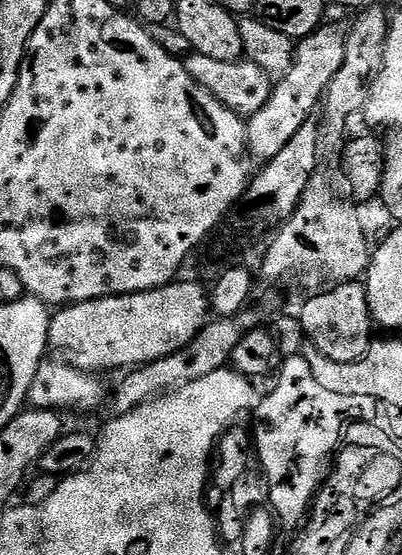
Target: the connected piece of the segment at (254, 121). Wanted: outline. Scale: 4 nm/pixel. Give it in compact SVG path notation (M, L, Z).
M321 25L313 35L299 40L295 44L292 65L288 68L284 79L272 88L272 96L258 109L258 113L247 116L246 119L246 151L253 160L267 161L278 157L278 152L290 142L290 137L302 129L306 120L313 118L318 104L328 91L330 81L334 81L334 73L342 69L342 61L346 57L346 38L343 30L336 27Z

